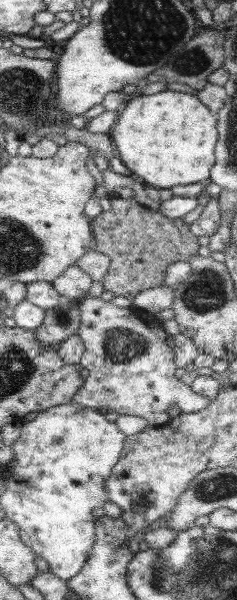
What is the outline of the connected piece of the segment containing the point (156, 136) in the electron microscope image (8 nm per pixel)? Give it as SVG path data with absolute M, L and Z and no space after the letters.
M166 89L135 98L122 109L111 135L132 174L158 189L207 183L218 161L219 116L197 94Z

